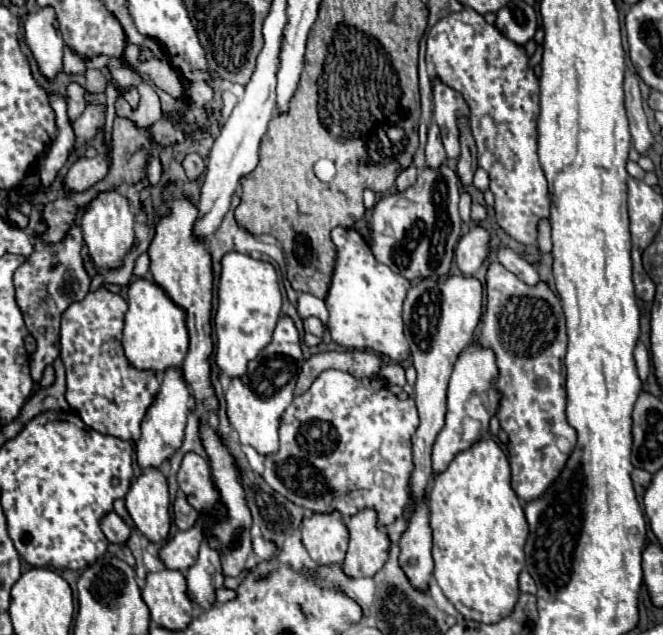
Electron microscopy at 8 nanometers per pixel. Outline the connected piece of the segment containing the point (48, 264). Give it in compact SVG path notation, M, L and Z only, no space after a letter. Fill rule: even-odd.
M79 225L71 227L65 241L37 247L31 257L15 271L15 299L21 307L25 325L37 341L37 351L31 357L31 379L39 383L47 363L53 363L59 355L59 319L61 313L73 303L81 301L89 293L89 275L83 269L81 259L81 229Z

